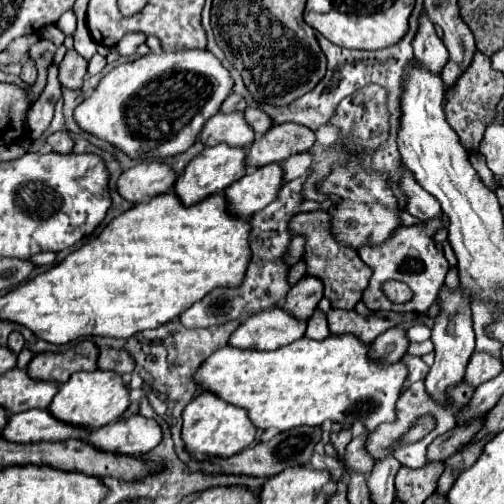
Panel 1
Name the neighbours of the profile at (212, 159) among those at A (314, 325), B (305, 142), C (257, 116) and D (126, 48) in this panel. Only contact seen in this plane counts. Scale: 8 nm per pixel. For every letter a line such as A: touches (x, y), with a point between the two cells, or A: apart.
A: apart
B: touches (246, 157)
C: apart
D: apart

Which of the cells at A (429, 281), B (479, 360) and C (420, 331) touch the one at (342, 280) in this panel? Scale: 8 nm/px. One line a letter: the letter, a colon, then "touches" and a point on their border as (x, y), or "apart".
A: touches (369, 267)
B: apart
C: apart

